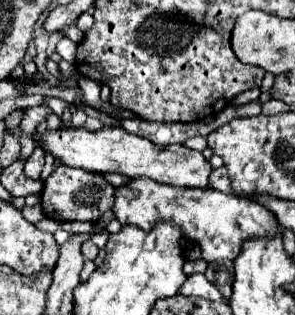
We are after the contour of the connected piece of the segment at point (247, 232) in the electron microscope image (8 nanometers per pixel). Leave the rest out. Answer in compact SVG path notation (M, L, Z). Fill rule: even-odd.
M134 177L126 185L116 187L112 213L122 225L136 225L144 231L150 231L158 219L176 221L184 237L200 243L202 259L208 263L234 259L246 239L270 237L278 231L276 217L256 201L244 201L244 197L220 193L214 189L172 187L146 177Z

